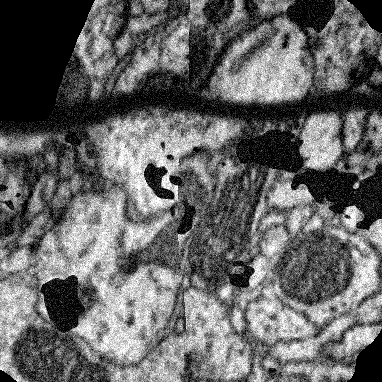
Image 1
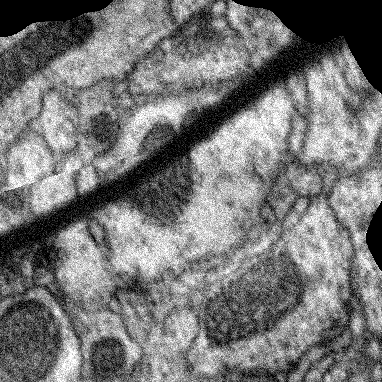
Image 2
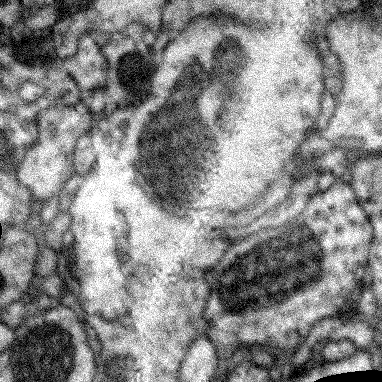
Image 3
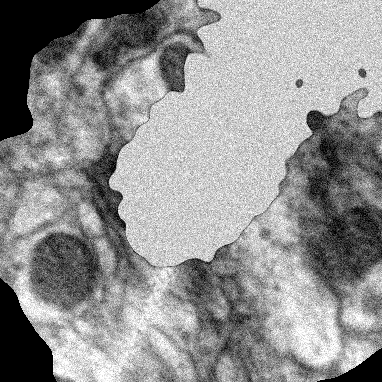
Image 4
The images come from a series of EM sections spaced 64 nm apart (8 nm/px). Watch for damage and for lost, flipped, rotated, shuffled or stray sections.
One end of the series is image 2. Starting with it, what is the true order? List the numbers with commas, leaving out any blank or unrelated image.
2, 3, 4, 1

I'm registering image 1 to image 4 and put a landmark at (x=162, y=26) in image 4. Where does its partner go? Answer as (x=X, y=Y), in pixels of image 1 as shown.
(x=46, y=333)

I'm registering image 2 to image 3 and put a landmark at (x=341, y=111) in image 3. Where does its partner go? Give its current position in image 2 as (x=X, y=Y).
(x=312, y=133)

